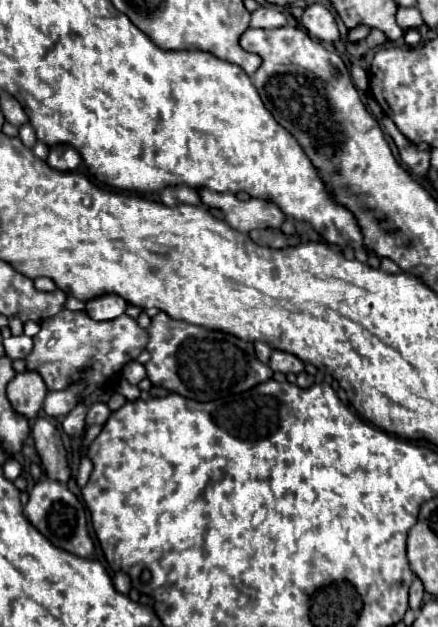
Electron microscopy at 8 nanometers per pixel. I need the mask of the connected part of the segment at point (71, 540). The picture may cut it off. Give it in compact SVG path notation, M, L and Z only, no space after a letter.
M42 480L38 482L32 492L30 492L30 500L24 506L24 516L34 524L34 528L38 528L38 532L42 532L54 546L82 556L82 558L90 558L94 552L94 544L92 538L88 534L88 522L86 522L86 508L84 504L68 490L68 486L54 482L54 480Z

